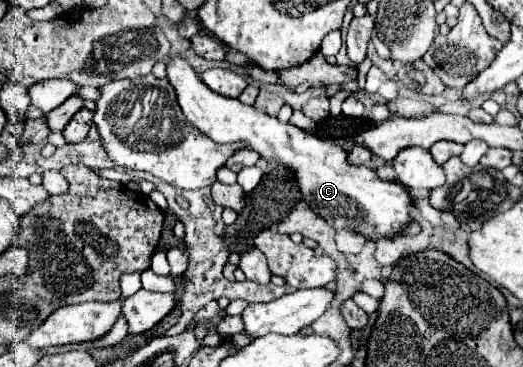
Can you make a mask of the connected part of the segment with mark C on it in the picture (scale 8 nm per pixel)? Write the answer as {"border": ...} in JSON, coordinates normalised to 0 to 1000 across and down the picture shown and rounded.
{"border":[[[337,155],[317,177],[321,221],[340,259],[340,286],[375,351],[413,390],[470,390],[474,406],[489,411],[501,433],[551,455],[570,493],[577,542],[620,602],[631,602],[642,629],[665,624],[700,651],[727,657],[769,640],[769,629],[788,608],[792,537],[769,499],[734,493],[700,450],[673,450],[665,439],[665,411],[642,390],[608,379],[554,335],[535,335],[528,319],[467,286],[455,270],[402,248],[352,161]]]}

